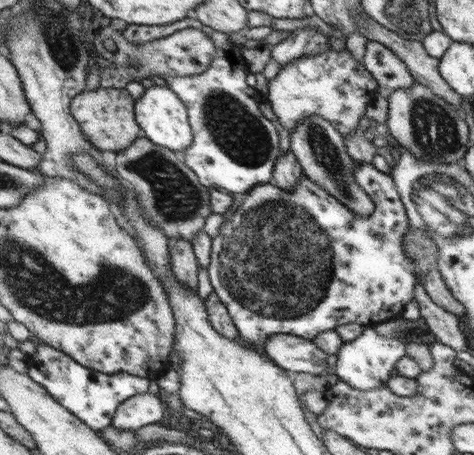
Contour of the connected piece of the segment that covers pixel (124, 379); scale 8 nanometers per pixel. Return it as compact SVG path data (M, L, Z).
M42 342L36 344L33 355L27 356L25 372L80 421L98 431L110 427L116 417L117 409L126 400L137 395L146 393L157 395L161 392L156 382L145 377L133 376L126 372L110 374L94 371L86 368L85 365L78 364L78 361L62 352L61 349L52 348Z

